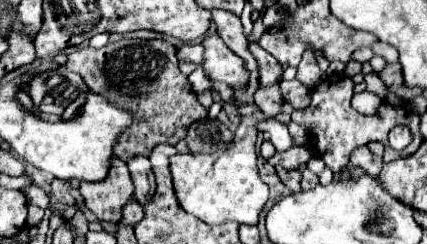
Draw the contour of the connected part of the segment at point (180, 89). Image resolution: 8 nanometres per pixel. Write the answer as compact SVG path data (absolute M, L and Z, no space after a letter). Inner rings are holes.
M132 39L132 41L120 41L120 45L108 43L102 49L84 47L68 55L66 69L82 75L84 83L90 87L92 93L102 95L104 99L108 99L110 105L122 111L128 111L132 115L132 125L118 135L118 141L114 145L114 155L118 155L122 161L128 161L132 155L138 155L138 153L148 155L150 147L156 147L158 143L176 145L180 139L184 139L186 127L190 127L190 123L204 119L208 115L208 111L198 103L188 77L178 69L176 47L164 39L150 39L150 41Z

